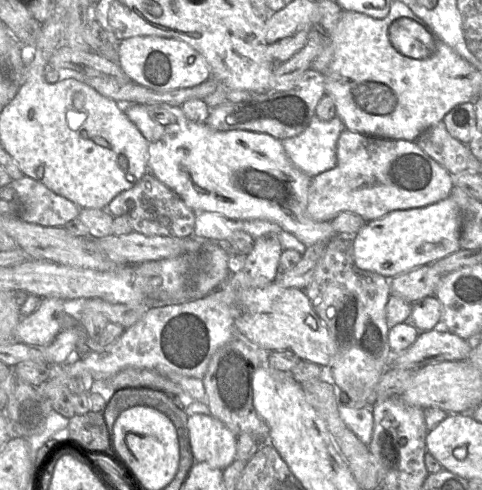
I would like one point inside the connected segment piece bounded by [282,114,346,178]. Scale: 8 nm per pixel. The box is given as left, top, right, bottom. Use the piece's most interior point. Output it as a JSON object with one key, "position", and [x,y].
{"position":[314,151]}

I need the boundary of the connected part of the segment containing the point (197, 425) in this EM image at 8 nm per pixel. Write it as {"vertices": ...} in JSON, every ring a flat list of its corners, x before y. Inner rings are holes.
{"vertices":[[190,415,188,428,197,462,224,469,236,459,237,436,213,415]]}

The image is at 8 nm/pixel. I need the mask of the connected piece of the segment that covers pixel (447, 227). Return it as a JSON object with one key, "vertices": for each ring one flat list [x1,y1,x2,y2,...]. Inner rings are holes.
{"vertices":[[451,197,424,207,396,210,366,222,356,234,353,246,354,262,362,270,391,279,458,251,461,227,461,212]]}

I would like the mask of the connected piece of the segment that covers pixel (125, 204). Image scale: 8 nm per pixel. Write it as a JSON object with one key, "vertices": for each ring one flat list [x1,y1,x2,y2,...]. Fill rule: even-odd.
{"vertices":[[146,173,132,188,119,193,107,206,113,216,124,216,130,222,133,232,145,236,174,236,188,238,193,235,195,212,182,198,153,174]]}

